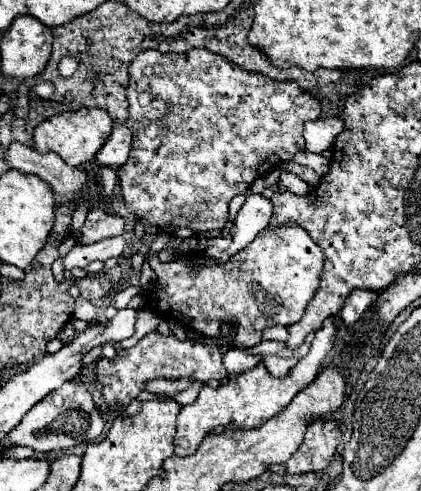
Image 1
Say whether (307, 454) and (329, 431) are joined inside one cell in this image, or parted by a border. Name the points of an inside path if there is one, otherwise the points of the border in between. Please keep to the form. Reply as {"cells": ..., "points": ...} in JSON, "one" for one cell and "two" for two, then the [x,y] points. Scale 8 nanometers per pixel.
{"cells":"one","points":[[327,451]]}

